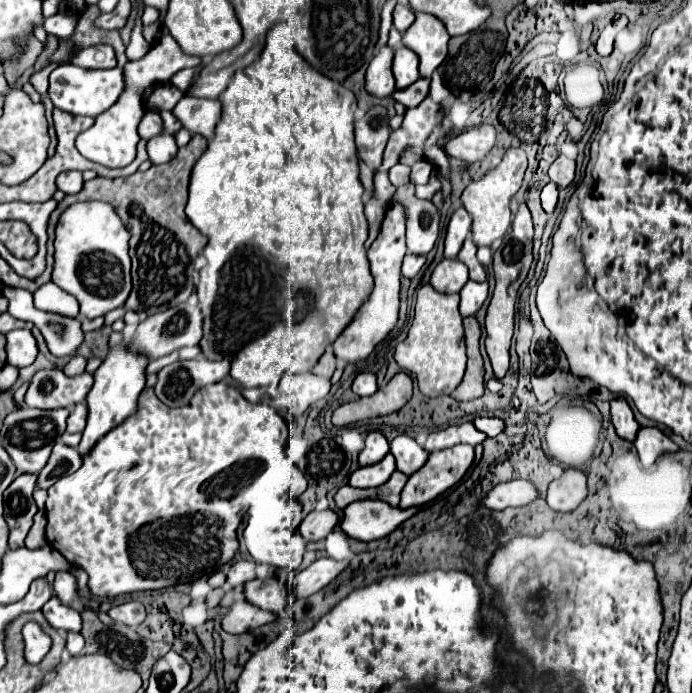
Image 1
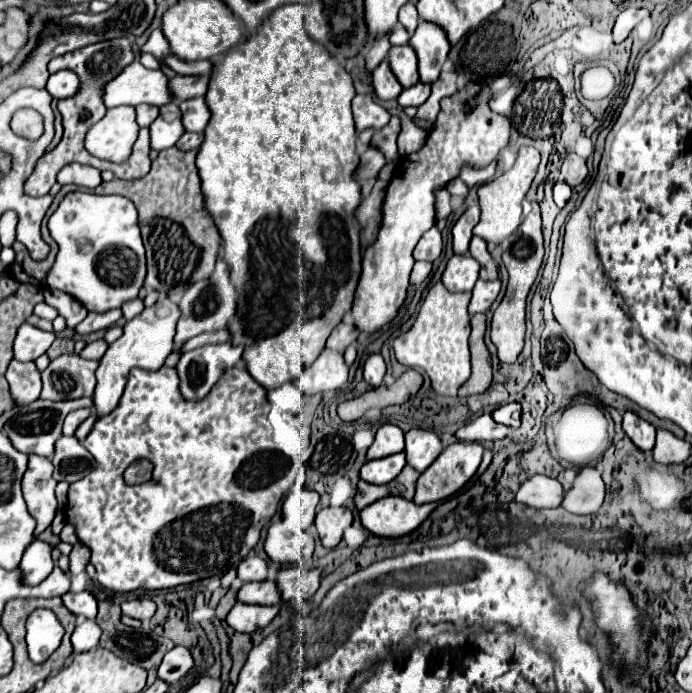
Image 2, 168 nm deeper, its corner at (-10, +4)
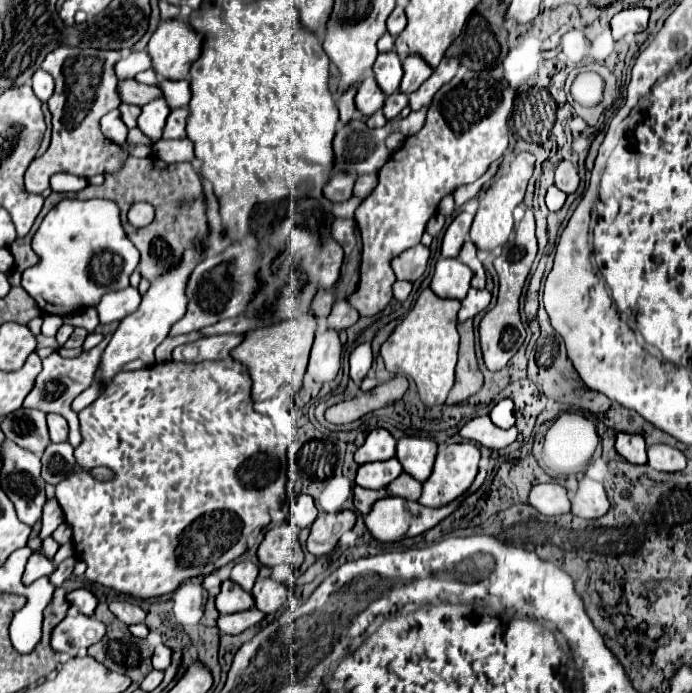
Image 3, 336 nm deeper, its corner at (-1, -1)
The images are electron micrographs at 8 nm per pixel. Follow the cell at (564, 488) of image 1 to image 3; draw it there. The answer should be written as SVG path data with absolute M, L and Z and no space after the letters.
M583 477L579 481L579 489L571 497L571 513L581 519L597 519L605 515L609 509L609 501L605 489L599 481Z

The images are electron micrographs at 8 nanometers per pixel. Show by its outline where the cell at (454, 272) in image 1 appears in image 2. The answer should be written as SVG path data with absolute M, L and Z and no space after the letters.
M454 254L446 264L446 270L442 274L442 284L450 292L472 290L478 280L478 270L480 264L470 254L462 254L462 256Z

